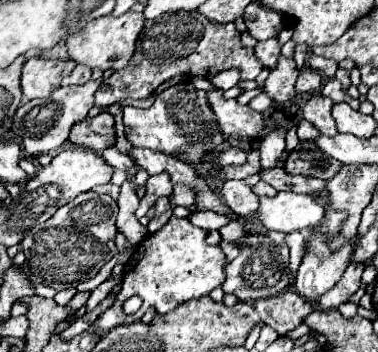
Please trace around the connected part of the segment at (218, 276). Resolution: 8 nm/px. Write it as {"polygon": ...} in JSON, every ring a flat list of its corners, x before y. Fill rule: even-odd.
{"polygon":[[171,216,169,222,149,234,131,254,131,258,125,264,125,272,123,272,123,280,121,280,121,292,115,294,115,302,111,308,107,308,95,322,93,322,93,330,95,332,107,332,115,326,125,326,125,324,133,324,137,320,141,320,141,316,153,306,157,314,167,314,169,310,177,308,179,304,205,296,209,294,213,288,217,288,219,284,223,284,223,264,225,264,225,254,221,250,221,246,209,246,205,242,207,232,193,226,189,222,189,218,175,218],[129,296,141,296,143,306,139,308,139,312,135,312,133,316,125,316,121,306]]}

